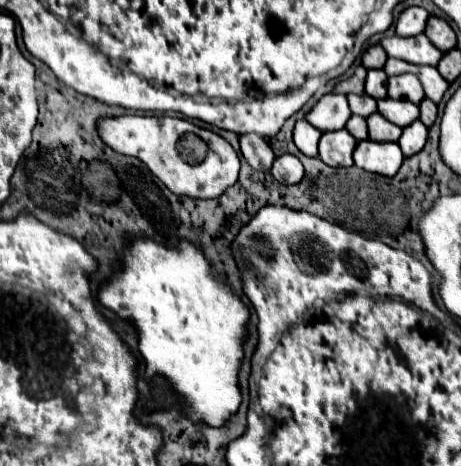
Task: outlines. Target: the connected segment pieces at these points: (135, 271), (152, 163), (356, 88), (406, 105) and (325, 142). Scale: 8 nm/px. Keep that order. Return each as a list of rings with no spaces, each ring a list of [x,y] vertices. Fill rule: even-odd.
[[[148,239],[132,241],[122,253],[122,269],[112,277],[112,281],[100,287],[98,301],[102,307],[134,321],[140,333],[138,349],[146,363],[146,377],[152,379],[156,373],[164,375],[188,405],[188,417],[192,417],[192,421],[204,421],[212,427],[220,427],[232,413],[238,411],[238,367],[244,357],[242,341],[250,313],[248,307],[234,297],[218,277],[212,275],[210,263],[190,241],[180,241],[176,249],[154,245],[154,241]]]
[[[120,115],[120,117],[102,117],[96,121],[98,137],[116,153],[140,159],[174,195],[192,197],[192,199],[214,199],[220,197],[228,187],[238,179],[240,159],[232,145],[210,129],[202,129],[194,123],[178,117]],[[182,133],[196,133],[208,145],[208,157],[202,163],[191,166],[182,161],[176,153],[176,141]]]
[[[360,65],[360,67],[356,67],[356,71],[354,71],[354,75],[350,79],[340,81],[334,87],[334,93],[344,93],[344,95],[358,93],[358,95],[362,95],[364,93],[364,79],[366,79],[366,69]]]
[[[380,99],[378,101],[378,113],[384,115],[388,121],[392,121],[394,125],[400,127],[408,127],[412,121],[418,119],[420,111],[418,105],[410,103],[410,101],[400,101],[400,99]]]
[[[346,129],[328,131],[320,139],[318,157],[332,167],[350,167],[354,165],[354,159],[352,159],[354,147],[356,147],[356,139]]]

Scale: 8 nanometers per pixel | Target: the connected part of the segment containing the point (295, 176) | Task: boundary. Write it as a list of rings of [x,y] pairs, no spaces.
[[[282,155],[282,157],[276,157],[272,169],[270,169],[272,177],[284,185],[294,185],[302,179],[304,175],[304,167],[300,163],[298,157],[294,155]]]

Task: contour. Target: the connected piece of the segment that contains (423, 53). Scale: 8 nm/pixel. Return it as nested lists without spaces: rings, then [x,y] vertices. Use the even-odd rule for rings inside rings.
[[[420,33],[416,37],[384,37],[380,41],[380,45],[384,47],[384,51],[388,53],[388,57],[396,57],[408,63],[416,63],[416,65],[438,65],[442,51],[438,51],[430,39]]]

